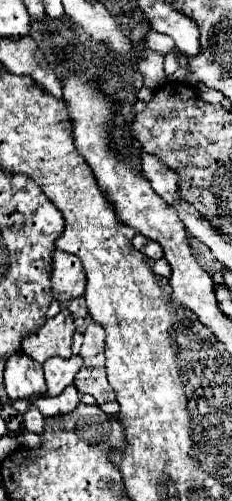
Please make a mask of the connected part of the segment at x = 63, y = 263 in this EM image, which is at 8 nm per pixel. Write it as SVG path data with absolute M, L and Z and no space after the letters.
M55 251L51 287L53 287L53 297L59 303L67 303L69 299L83 295L85 271L75 255L65 251Z

